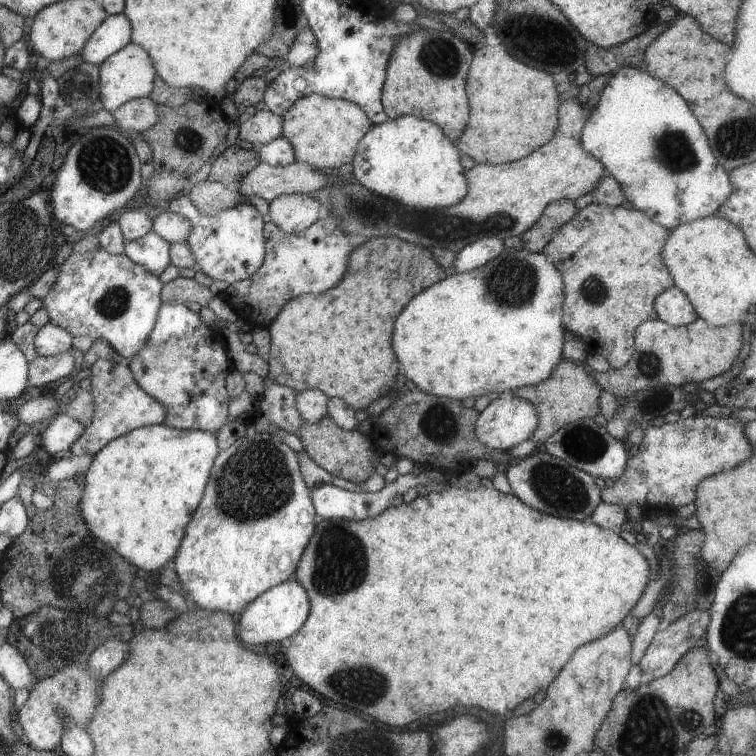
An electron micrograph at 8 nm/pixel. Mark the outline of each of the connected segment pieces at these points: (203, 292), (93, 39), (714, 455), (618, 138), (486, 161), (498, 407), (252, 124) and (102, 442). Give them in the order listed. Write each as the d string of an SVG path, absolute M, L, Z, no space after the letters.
M177 277L175 280L163 284L163 289L160 290L161 304L183 302L188 305L190 302L198 302L201 306L208 306L210 299L214 296L214 292L207 286L185 277Z
M124 12L109 14L84 45L81 57L86 63L100 66L111 54L132 42L132 32L131 22Z
M692 415L674 423L664 423L662 426L649 426L644 431L644 438L639 444L639 452L629 458L625 473L615 480L612 488L606 487L601 492L602 502L623 506L625 509L632 502L638 502L649 512L661 510L666 516L680 506L696 502L697 486L706 477L729 471L748 461L752 454L751 442L745 433L745 423L735 417L704 417Z
M620 67L610 76L582 131L581 141L585 149L601 161L608 174L621 183L625 198L633 204L634 209L642 211L671 231L681 224L718 214L733 193L733 183L726 168L717 161L704 127L682 100L682 95L646 70Z
M486 44L474 52L468 74L469 122L460 140L454 141L462 154L468 154L483 165L511 163L528 156L550 142L560 125L558 92L552 74L528 66L509 53L503 44Z
M504 391L484 408L476 422L476 433L487 447L508 452L516 444L532 438L538 425L540 425L540 415L537 413L537 407L512 391Z
M256 111L239 125L238 140L249 140L266 144L283 134L283 118L270 111Z
M100 359L92 366L91 389L93 396L94 412L92 422L85 431L75 440L68 452L82 456L100 453L110 441L129 433L131 430L145 426L162 426L168 411L158 400L142 390L136 376L127 363L114 364Z

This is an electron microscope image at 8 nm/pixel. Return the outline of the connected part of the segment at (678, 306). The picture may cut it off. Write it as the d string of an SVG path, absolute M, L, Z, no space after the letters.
M676 286L666 289L658 296L656 312L660 320L675 327L689 325L699 318L689 297L686 298L686 294L682 294L682 290L678 290Z

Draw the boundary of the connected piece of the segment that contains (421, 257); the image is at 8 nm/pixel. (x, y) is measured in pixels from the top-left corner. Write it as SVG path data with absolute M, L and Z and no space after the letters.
M399 238L368 239L349 258L350 274L326 294L305 294L293 298L268 326L271 352L268 358L268 380L286 385L298 393L318 389L329 397L340 396L354 409L366 409L378 398L386 396L394 386L400 364L392 352L392 328L404 306L424 289L446 278L444 268L432 258L430 249L412 245Z

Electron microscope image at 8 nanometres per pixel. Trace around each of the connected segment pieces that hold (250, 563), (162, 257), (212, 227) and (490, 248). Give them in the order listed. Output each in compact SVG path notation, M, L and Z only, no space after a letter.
M249 430L229 448L222 450L218 462L213 462L213 465L214 474L209 476L210 490L205 490L206 498L202 497L202 506L197 506L171 565L178 573L181 592L192 606L232 614L244 610L262 593L294 576L316 532L319 517L313 493L300 474L298 453L276 433Z
M150 231L142 238L125 241L124 254L159 277L171 264L170 245L167 240Z
M188 195L175 198L168 208L173 213L185 216L191 222L191 233L186 243L192 249L196 270L202 270L204 274L213 278L214 281L224 280L231 285L252 277L265 264L265 234L262 234L262 228L265 228L265 226L262 226L262 214L254 208L248 198L245 198L242 203L235 207L221 210L213 215L202 214Z
M491 236L482 237L458 251L453 266L458 273L467 273L485 265L504 252L504 239Z

